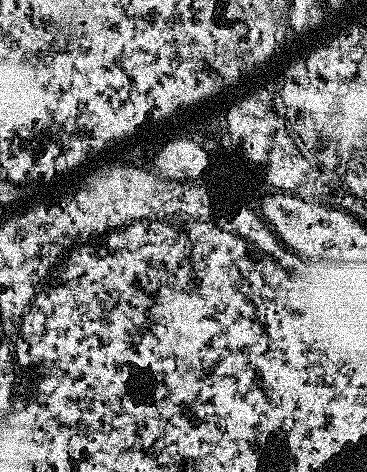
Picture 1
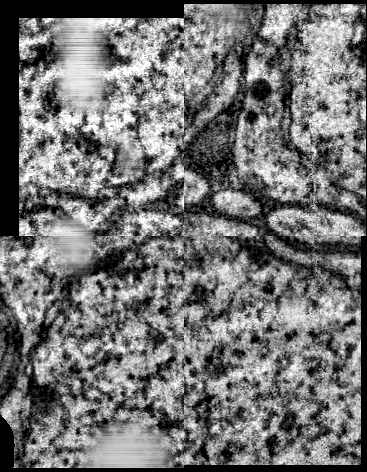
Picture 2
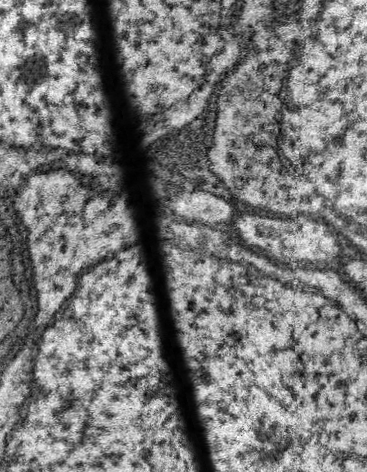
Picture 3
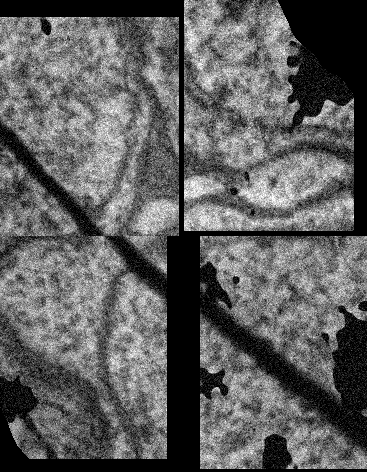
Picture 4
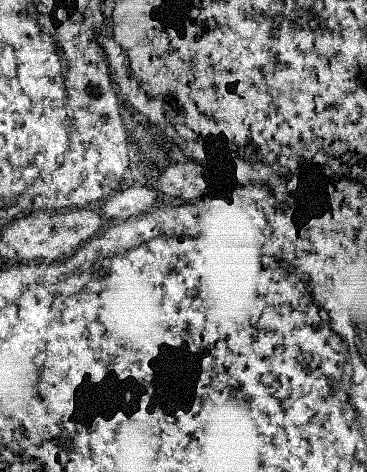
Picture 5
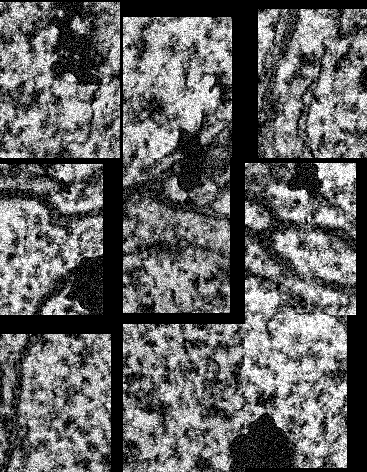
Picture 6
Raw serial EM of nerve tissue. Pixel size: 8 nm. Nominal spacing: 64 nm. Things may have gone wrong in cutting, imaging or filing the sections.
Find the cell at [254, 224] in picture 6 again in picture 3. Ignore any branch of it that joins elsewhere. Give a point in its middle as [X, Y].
[202, 207]

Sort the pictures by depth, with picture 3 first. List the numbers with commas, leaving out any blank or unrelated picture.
3, 5, 2, 1, 4, 6

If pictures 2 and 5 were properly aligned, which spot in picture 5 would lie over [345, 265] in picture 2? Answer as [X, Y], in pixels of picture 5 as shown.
[17, 285]

